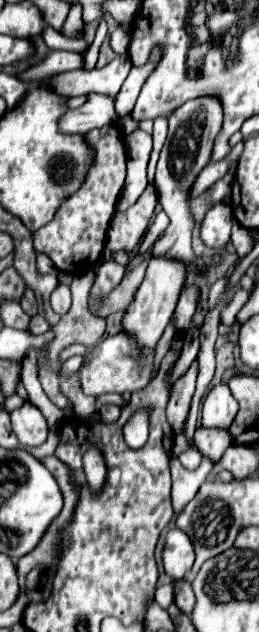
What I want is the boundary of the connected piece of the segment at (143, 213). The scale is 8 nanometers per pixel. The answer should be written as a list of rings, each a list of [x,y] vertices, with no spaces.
[[[147,186],[147,190],[129,210],[117,212],[107,231],[105,248],[112,252],[119,248],[127,248],[131,252],[139,244],[145,228],[149,226],[157,200],[159,198],[155,188]]]

